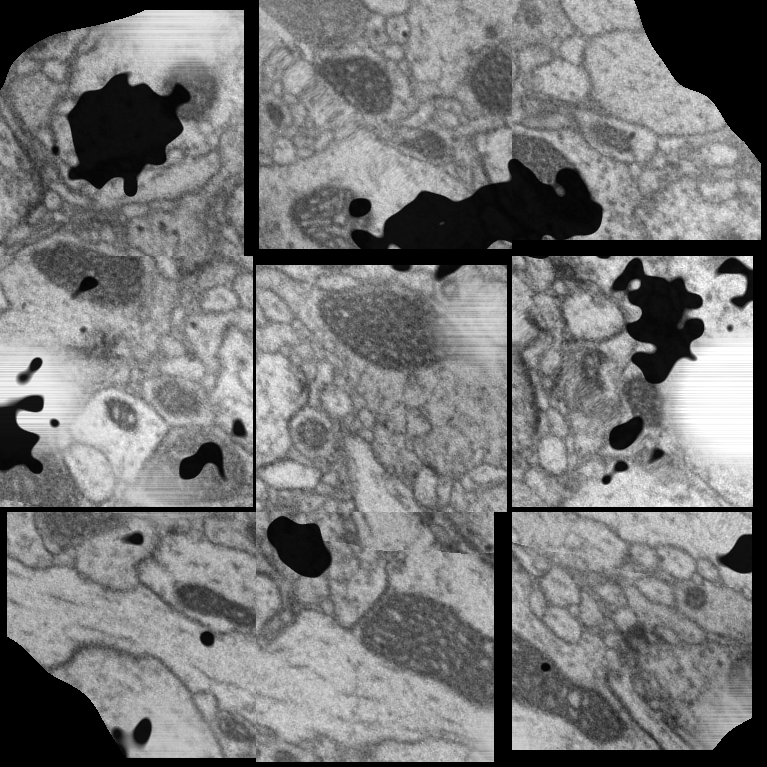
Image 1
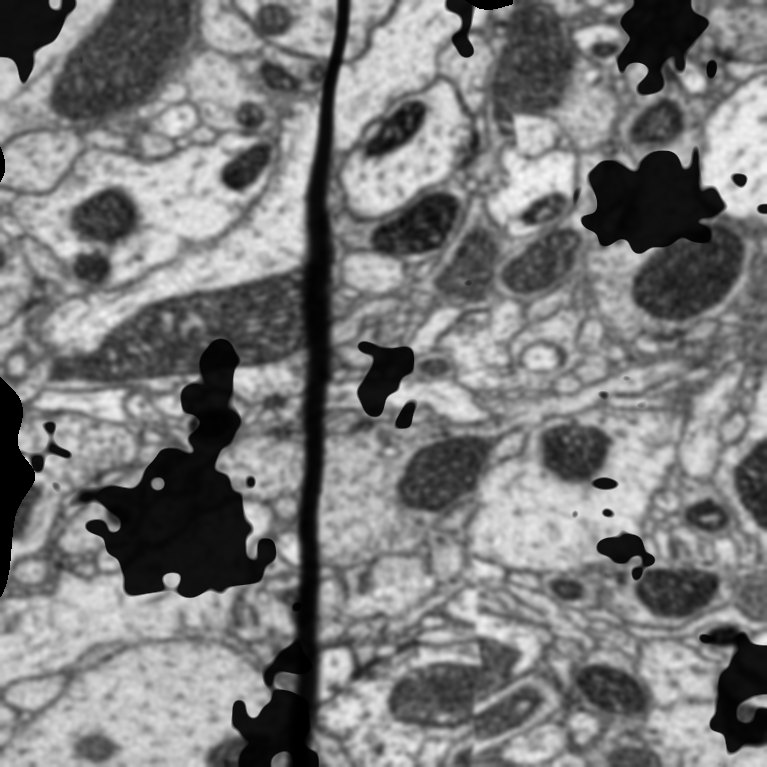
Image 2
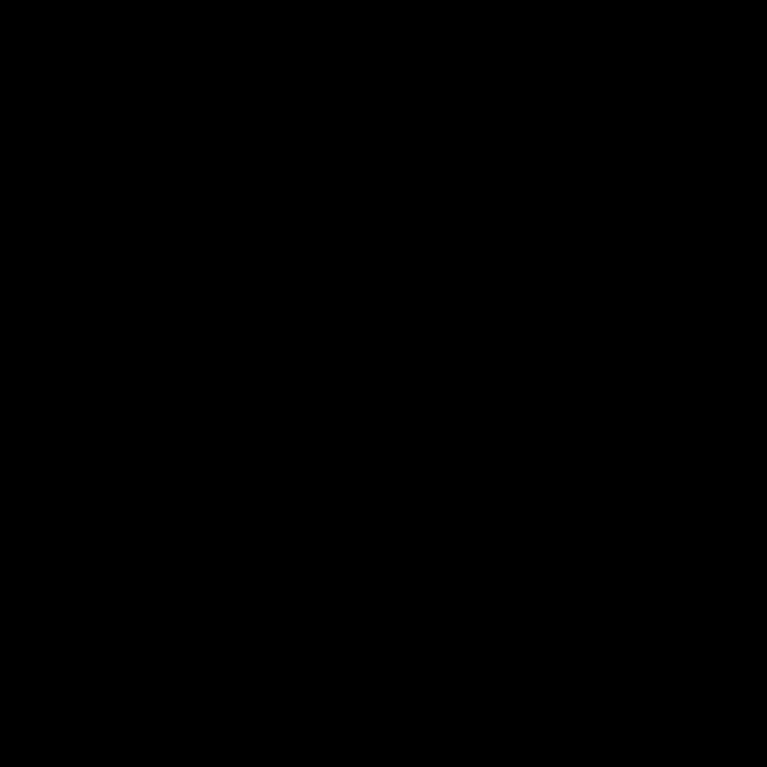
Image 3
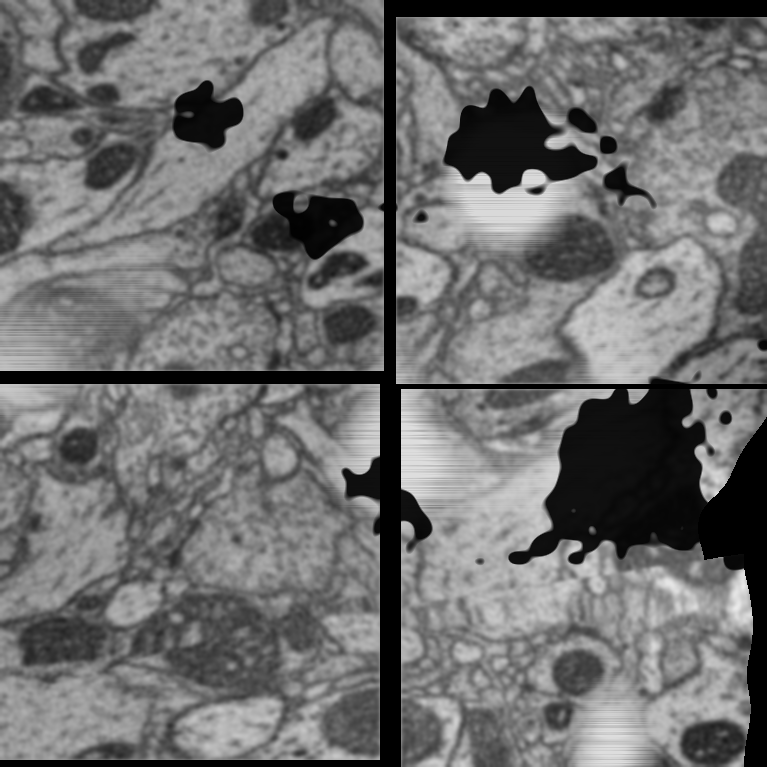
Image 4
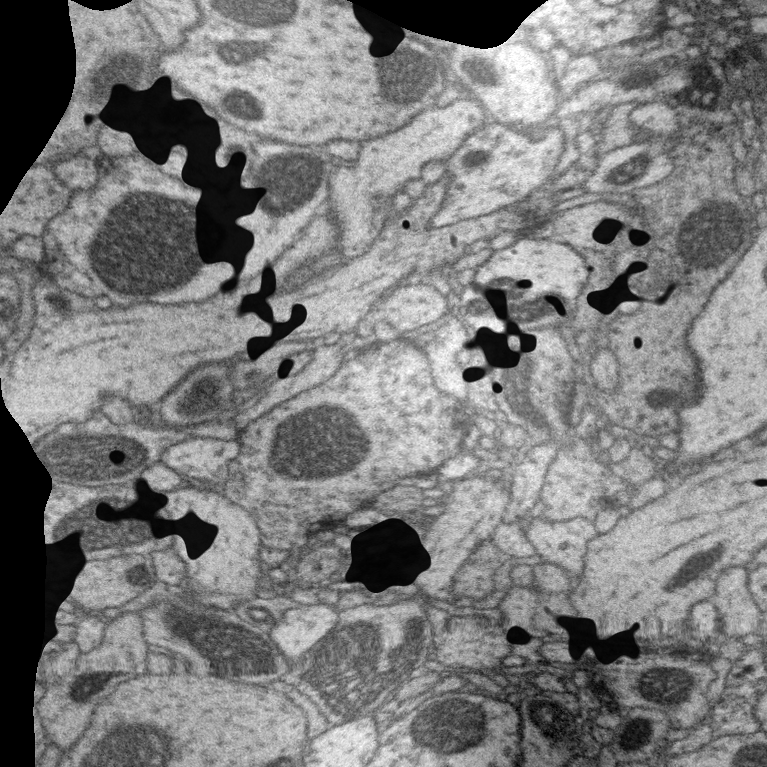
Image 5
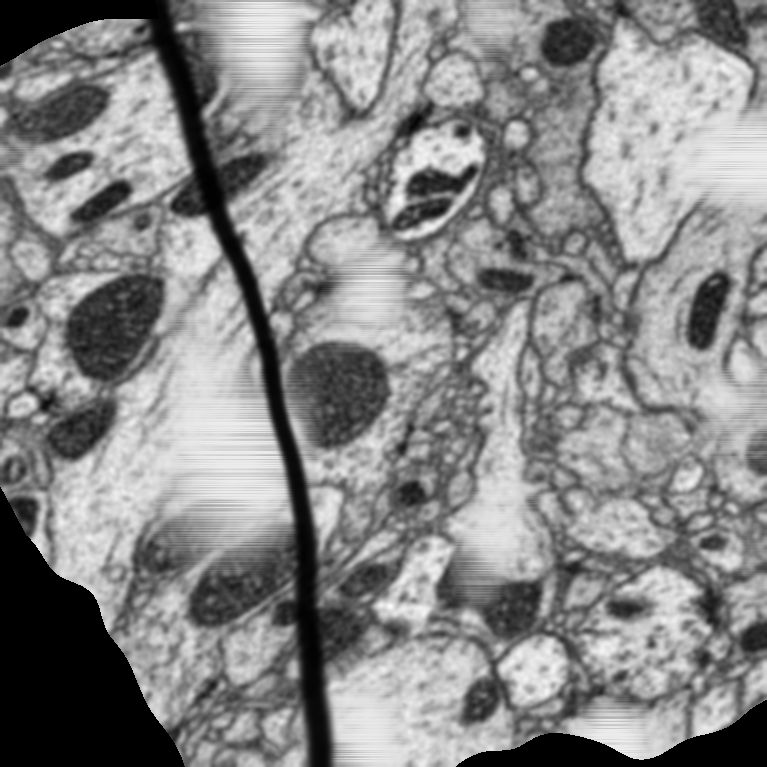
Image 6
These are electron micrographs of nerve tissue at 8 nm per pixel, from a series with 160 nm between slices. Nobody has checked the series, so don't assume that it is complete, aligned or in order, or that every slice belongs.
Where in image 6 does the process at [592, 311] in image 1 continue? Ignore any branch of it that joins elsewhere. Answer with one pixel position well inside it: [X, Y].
[535, 669]

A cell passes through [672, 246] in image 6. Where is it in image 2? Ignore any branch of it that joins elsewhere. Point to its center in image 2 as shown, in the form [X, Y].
[570, 500]

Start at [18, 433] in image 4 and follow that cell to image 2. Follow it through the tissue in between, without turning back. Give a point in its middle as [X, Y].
[105, 405]

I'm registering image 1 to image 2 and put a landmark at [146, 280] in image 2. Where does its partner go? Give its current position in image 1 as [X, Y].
[471, 742]

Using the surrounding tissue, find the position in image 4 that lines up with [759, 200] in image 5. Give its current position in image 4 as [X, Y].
[617, 231]

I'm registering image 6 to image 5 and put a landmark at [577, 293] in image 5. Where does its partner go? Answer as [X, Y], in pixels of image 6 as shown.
[485, 149]

